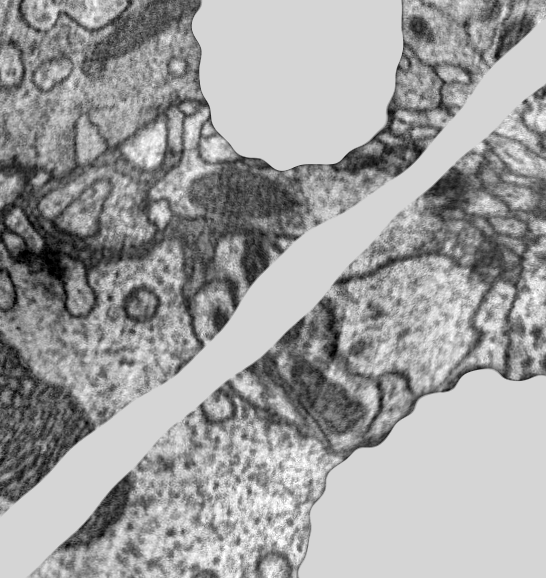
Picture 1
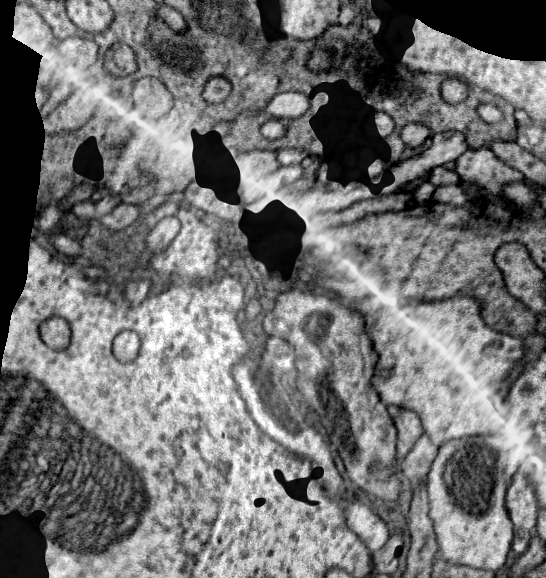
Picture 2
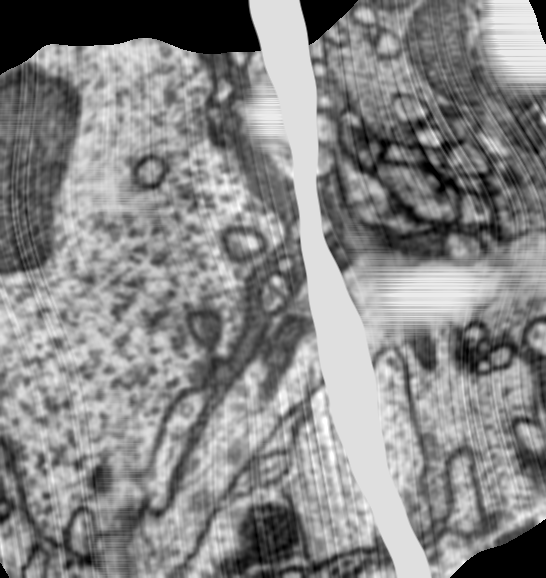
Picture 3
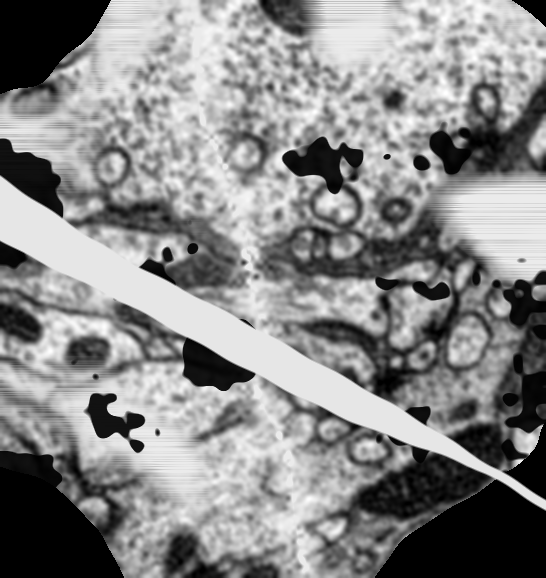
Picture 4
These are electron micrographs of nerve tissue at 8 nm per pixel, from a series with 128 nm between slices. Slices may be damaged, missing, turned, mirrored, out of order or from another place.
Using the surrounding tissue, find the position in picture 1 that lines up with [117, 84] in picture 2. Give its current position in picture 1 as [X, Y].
[70, 65]

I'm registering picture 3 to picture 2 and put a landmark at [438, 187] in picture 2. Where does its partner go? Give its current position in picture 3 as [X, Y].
[489, 353]

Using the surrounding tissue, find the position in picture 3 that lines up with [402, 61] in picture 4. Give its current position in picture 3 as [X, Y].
[122, 156]

